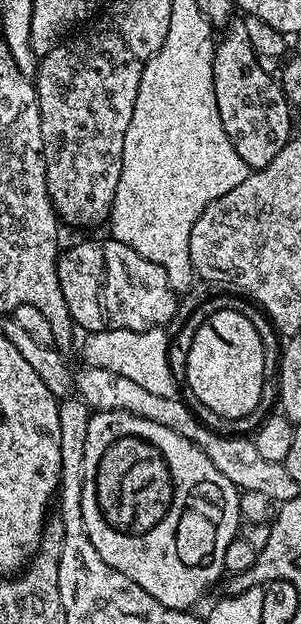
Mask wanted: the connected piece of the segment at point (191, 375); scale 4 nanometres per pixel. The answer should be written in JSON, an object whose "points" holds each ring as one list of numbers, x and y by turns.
{"points":[[229,307,222,311,214,311,194,331,194,339,188,348,186,367,182,377,188,380,188,389,195,400,206,403,214,415,222,415,226,419,238,419,250,415,250,411,260,408,262,399,262,383,264,382,264,352,257,322,247,317,239,308]]}

